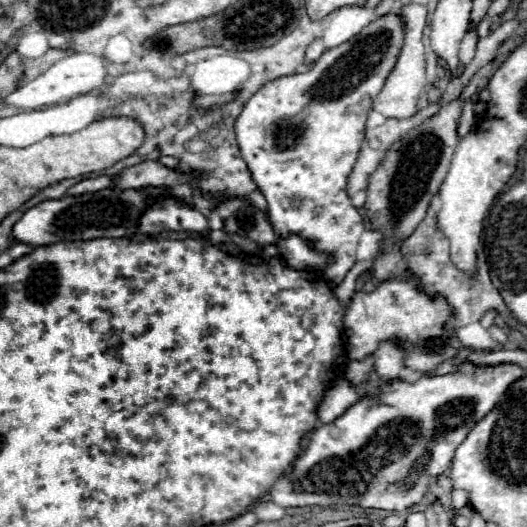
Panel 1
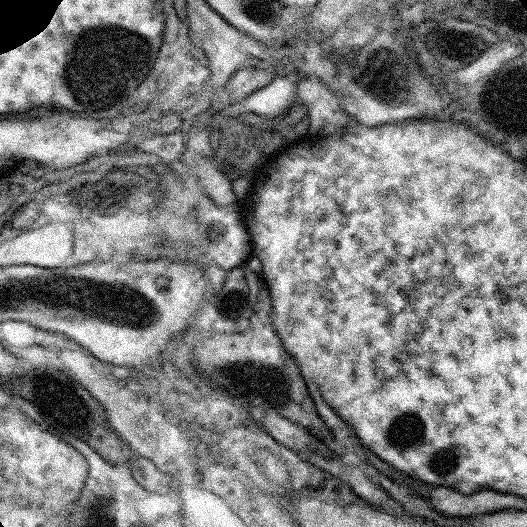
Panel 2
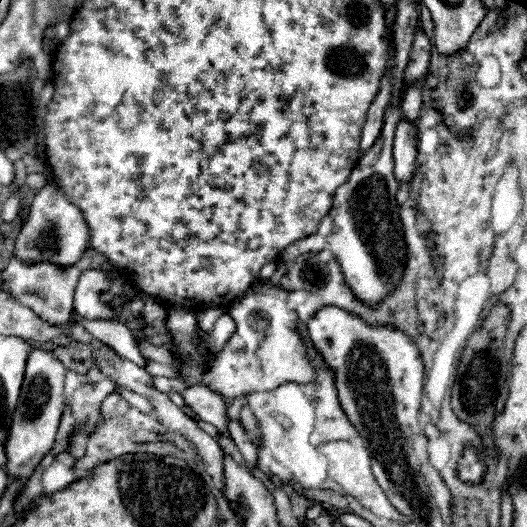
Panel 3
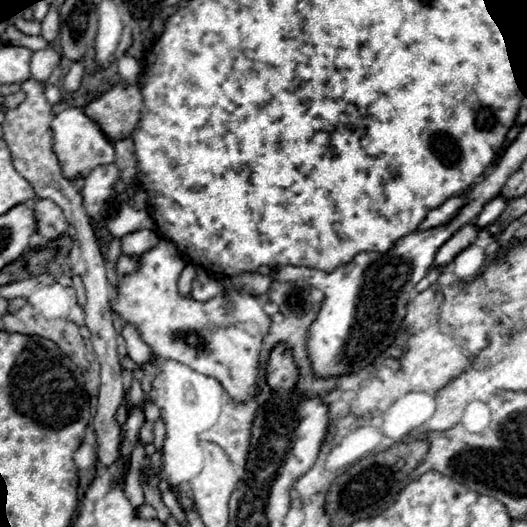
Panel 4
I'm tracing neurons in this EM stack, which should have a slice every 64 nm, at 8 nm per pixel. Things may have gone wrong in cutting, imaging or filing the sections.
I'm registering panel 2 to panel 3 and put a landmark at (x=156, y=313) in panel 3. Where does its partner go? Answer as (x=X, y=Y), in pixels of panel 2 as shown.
(x=268, y=145)

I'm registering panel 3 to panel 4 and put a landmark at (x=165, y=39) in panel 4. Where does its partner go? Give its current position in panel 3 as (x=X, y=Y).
(x=51, y=140)

